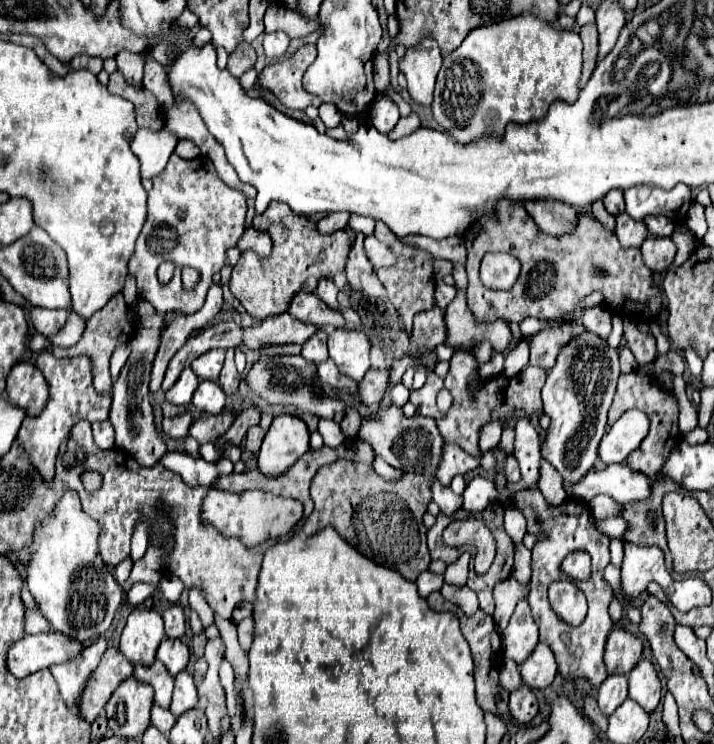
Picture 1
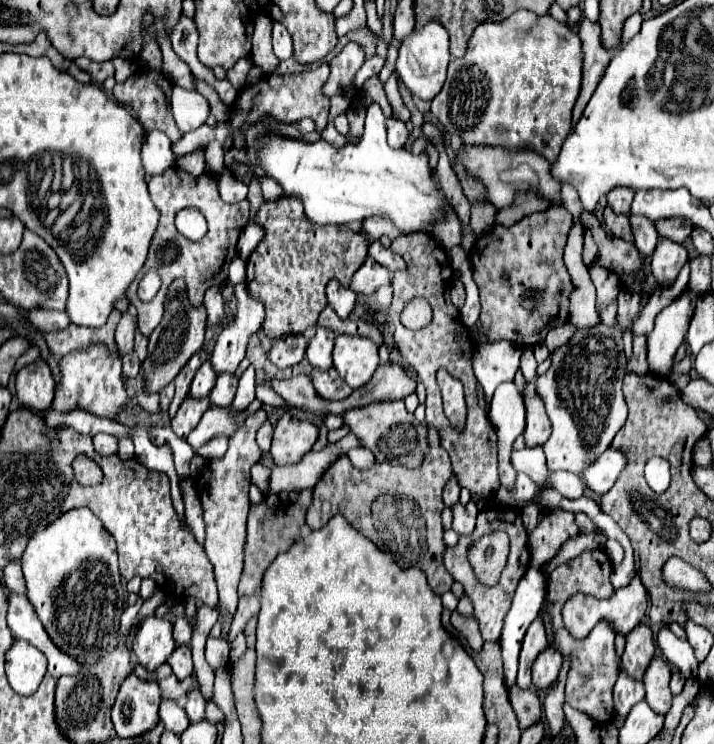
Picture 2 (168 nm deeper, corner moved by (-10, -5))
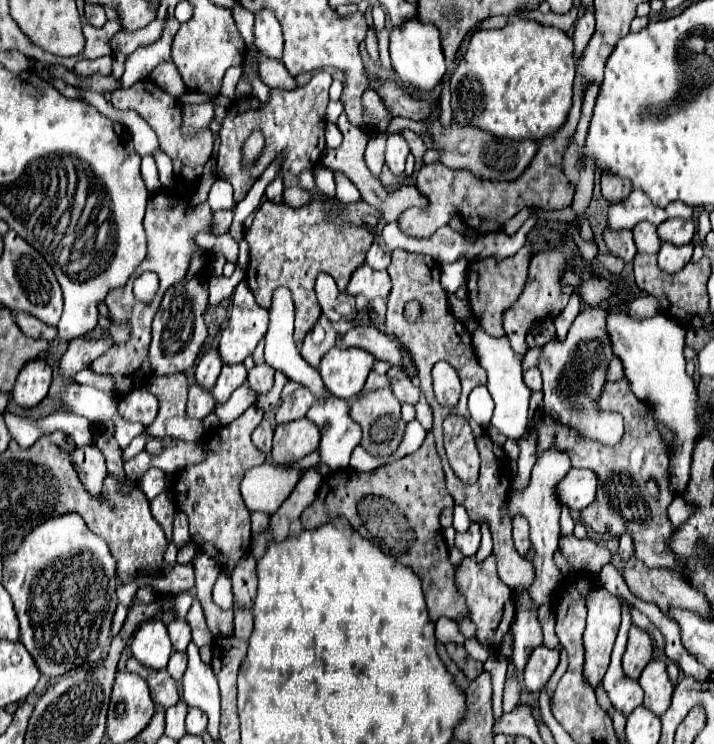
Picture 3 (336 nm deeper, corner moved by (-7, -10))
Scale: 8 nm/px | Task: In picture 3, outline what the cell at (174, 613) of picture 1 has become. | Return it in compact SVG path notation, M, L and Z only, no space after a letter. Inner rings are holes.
M173 618L167 624L167 630L169 630L169 636L171 636L173 648L179 650L179 652L185 652L187 644L191 642L191 628L189 628L189 624L183 618Z

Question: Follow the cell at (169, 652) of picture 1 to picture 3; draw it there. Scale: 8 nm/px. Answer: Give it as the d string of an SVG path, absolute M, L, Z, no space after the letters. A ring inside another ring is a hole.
M173 652L169 664L167 664L167 672L171 674L171 678L175 682L179 682L183 678L183 672L187 668L187 654L185 652Z

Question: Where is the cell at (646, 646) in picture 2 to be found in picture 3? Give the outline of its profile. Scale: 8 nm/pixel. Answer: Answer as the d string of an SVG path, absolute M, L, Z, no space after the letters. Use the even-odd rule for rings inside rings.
M631 626L629 630L629 640L627 640L627 650L623 654L623 672L637 680L643 672L643 668L647 666L647 662L651 660L651 638L645 630Z

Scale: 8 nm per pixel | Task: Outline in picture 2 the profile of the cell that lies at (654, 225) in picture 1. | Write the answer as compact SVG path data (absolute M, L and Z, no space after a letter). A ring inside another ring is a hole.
M660 219L656 221L656 229L664 239L684 243L684 239L692 233L692 223L686 223L686 219Z

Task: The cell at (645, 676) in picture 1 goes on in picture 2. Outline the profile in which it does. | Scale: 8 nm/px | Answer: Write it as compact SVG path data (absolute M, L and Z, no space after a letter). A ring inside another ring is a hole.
M656 657L650 661L650 667L644 675L644 687L646 687L646 703L656 713L666 713L672 705L672 693L670 693L670 665Z

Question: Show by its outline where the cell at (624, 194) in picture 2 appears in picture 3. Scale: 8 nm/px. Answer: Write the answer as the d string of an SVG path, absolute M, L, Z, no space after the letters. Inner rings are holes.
M603 172L601 174L601 192L603 192L603 198L613 204L615 200L623 200L623 196L627 196L631 192L631 184L621 176Z

